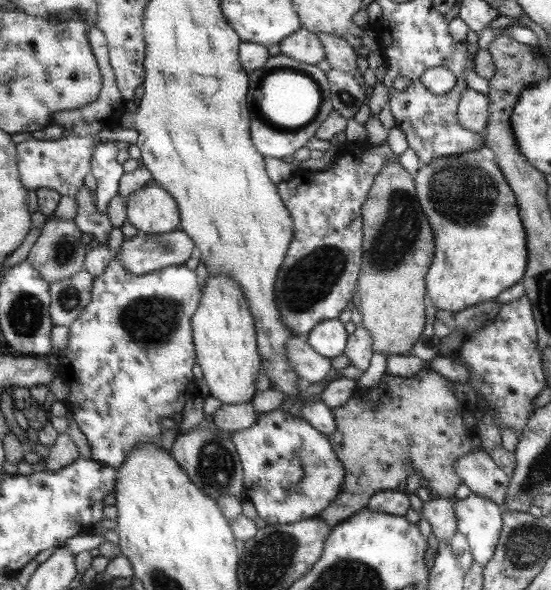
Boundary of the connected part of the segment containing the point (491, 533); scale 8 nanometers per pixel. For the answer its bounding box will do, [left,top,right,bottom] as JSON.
[455,492,504,566]

